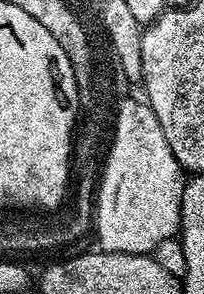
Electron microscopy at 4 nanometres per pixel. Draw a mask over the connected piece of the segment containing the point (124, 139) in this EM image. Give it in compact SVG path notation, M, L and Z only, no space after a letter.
M134 99L131 105L122 109L122 125L118 125L115 158L106 176L106 185L103 185L99 213L102 225L96 231L102 236L102 244L107 247L107 253L153 254L157 245L179 232L182 223L182 196L187 178L176 155L172 155L172 147L168 147L168 139L164 139L164 127L160 127L160 119L156 119L151 106L142 109L145 103L145 100Z

